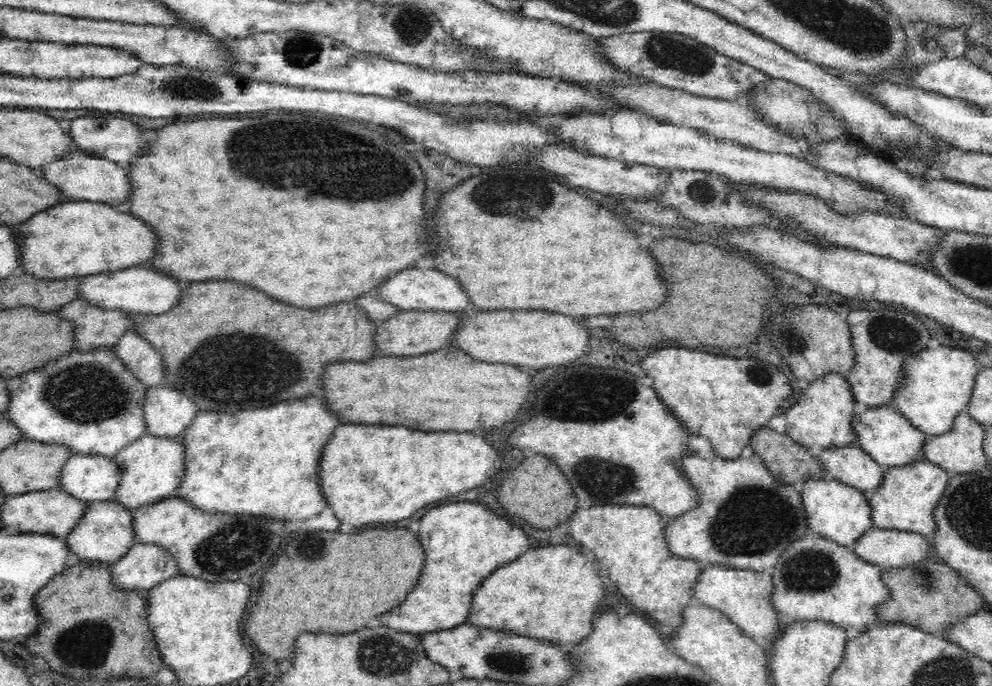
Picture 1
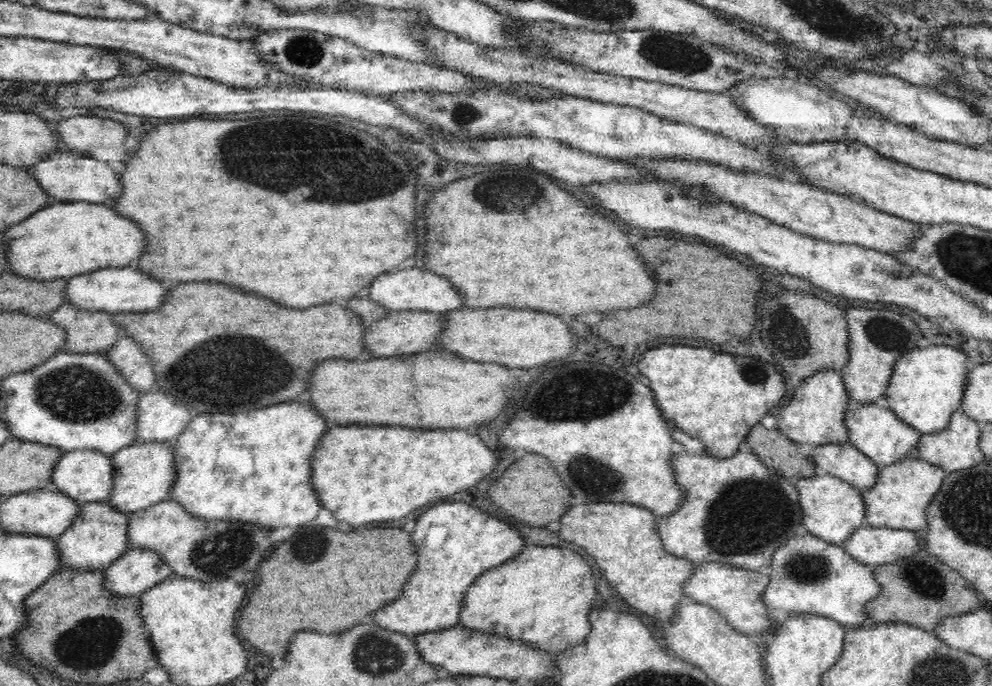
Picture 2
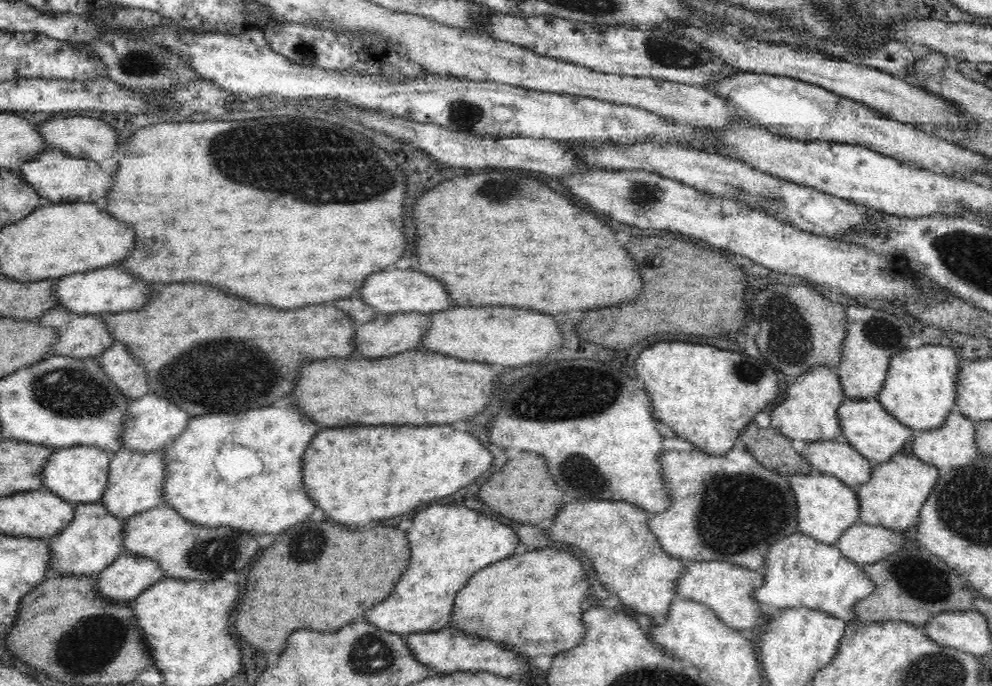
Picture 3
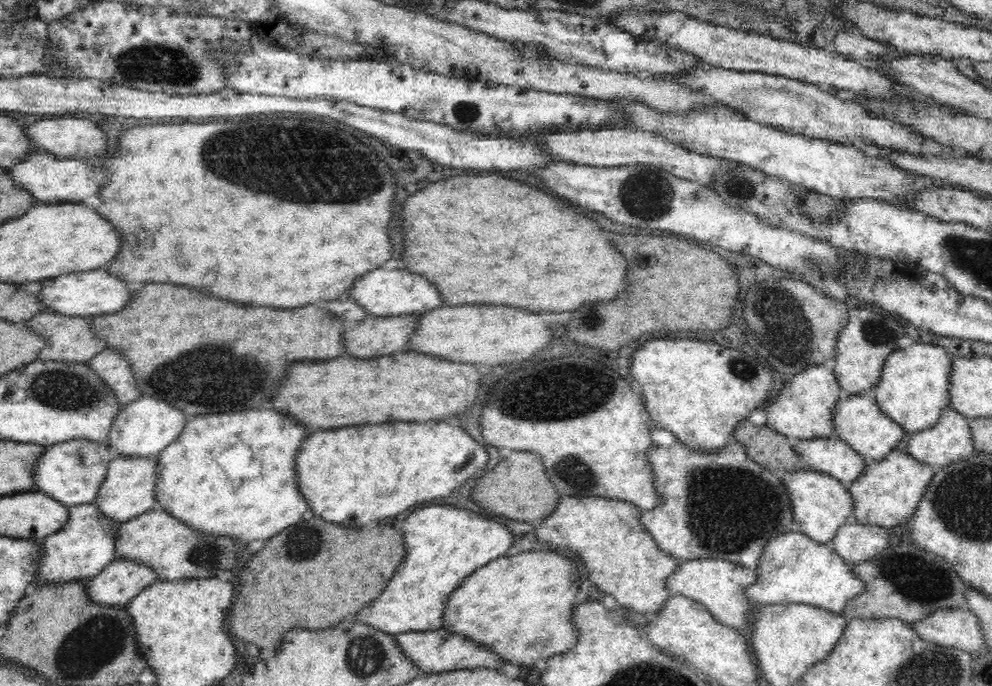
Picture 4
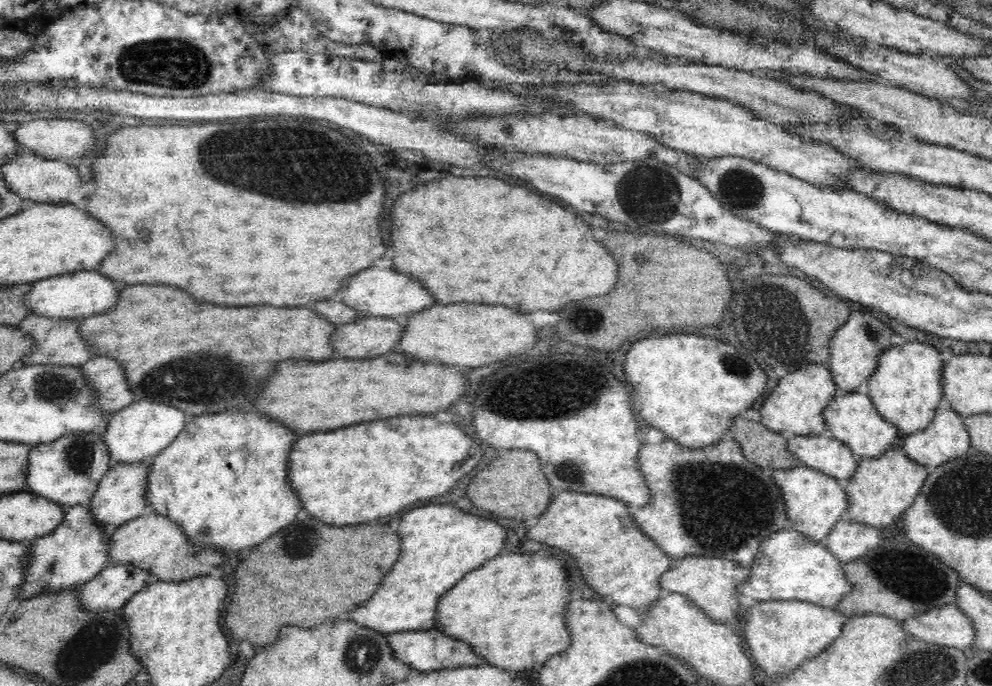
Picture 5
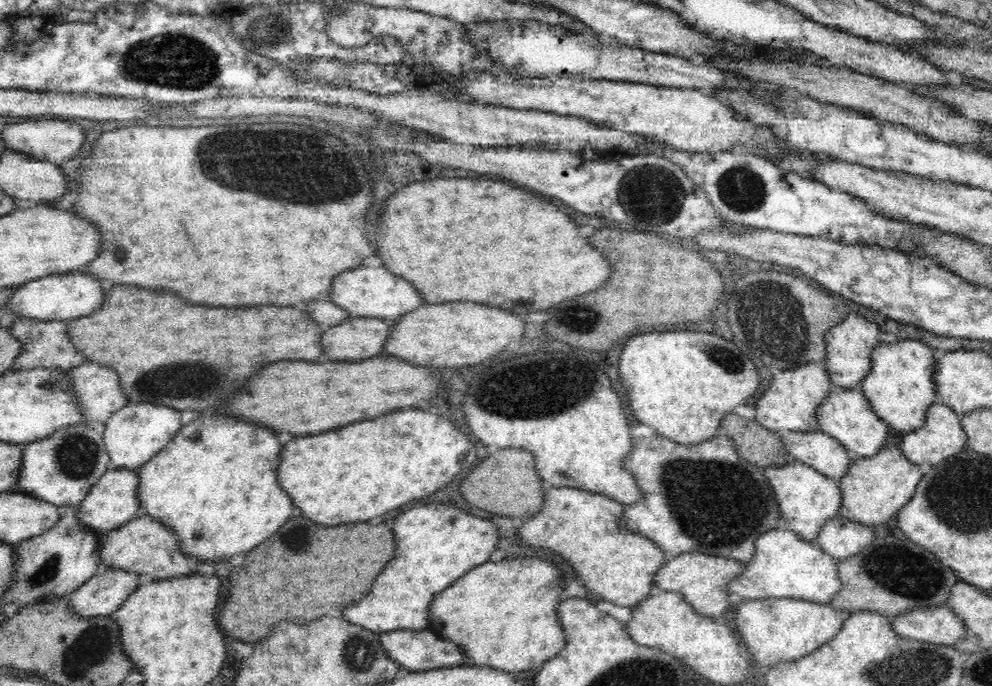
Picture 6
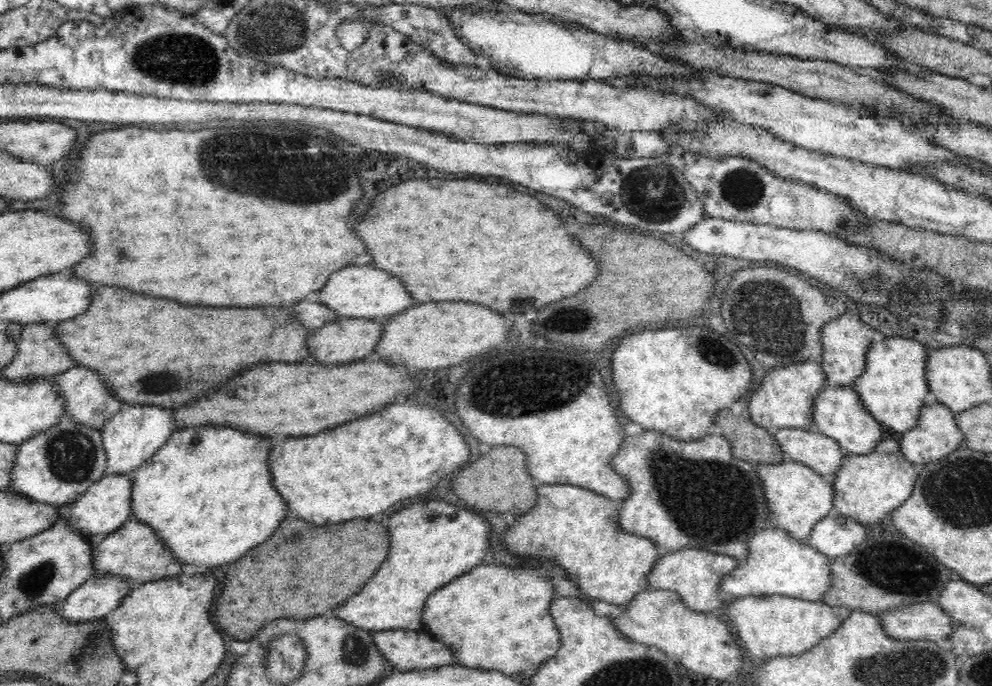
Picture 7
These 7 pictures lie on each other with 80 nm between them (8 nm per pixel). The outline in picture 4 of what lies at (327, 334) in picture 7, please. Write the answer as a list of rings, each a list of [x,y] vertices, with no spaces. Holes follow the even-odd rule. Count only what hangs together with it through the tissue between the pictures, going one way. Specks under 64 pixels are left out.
[[[369,314],[368,318],[358,325],[358,328],[344,332],[345,349],[352,356],[358,356],[358,358],[376,358],[376,356],[386,356],[386,354],[402,352],[402,350],[408,349],[406,344],[413,337],[420,319],[421,316],[419,314],[382,317],[374,317]]]

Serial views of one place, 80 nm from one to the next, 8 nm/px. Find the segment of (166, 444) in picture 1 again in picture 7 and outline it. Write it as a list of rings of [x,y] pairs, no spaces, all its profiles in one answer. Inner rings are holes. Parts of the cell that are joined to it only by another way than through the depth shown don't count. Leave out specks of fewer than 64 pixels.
[[[106,473],[71,505],[64,506],[64,515],[67,515],[68,523],[71,523],[76,532],[95,541],[120,529],[124,522],[133,517],[131,512],[132,485],[133,479],[127,474]]]

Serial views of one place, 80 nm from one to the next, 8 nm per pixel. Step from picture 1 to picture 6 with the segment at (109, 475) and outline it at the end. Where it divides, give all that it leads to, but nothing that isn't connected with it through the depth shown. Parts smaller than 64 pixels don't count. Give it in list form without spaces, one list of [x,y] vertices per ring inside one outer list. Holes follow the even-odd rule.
[[[76,425],[56,431],[49,439],[24,446],[17,489],[56,506],[76,507],[108,471],[109,454],[101,429]]]

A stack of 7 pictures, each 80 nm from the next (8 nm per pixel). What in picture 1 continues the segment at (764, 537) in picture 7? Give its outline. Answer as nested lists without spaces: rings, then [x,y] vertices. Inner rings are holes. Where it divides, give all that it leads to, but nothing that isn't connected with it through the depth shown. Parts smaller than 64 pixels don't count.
[[[818,535],[806,536],[789,544],[780,555],[772,570],[774,592],[772,602],[776,612],[792,616],[800,621],[824,621],[836,625],[850,634],[868,630],[870,624],[880,622],[876,609],[889,599],[888,587],[883,581],[884,568],[862,560],[853,549],[842,546],[832,539]]]

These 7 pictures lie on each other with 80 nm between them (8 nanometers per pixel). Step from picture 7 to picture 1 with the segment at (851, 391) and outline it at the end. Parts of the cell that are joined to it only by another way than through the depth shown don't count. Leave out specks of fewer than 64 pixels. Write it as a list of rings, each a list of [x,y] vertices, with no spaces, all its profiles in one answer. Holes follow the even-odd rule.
[[[893,404],[877,406],[866,410],[864,414],[856,414],[852,424],[857,438],[856,445],[865,450],[885,471],[915,463],[928,439]]]

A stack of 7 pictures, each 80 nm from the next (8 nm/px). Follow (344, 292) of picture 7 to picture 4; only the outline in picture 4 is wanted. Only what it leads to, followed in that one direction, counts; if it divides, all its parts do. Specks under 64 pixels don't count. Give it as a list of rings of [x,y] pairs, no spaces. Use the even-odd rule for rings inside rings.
[[[374,270],[364,274],[352,288],[352,298],[374,317],[423,314],[444,305],[444,300],[434,284],[424,276],[410,274],[406,270]]]

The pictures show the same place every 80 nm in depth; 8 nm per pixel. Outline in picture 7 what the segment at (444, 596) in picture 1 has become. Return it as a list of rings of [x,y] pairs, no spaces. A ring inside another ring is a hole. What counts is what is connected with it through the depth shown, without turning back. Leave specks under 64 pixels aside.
[[[416,502],[390,518],[390,554],[364,590],[336,608],[336,616],[364,630],[376,632],[392,629],[420,630],[420,608],[424,596],[444,588],[448,580],[470,572],[488,552],[490,524],[468,512],[444,502]]]

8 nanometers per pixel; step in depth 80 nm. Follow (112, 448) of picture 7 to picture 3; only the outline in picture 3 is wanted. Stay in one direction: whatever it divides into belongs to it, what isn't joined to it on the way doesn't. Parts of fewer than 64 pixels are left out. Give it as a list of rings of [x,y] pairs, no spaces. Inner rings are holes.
[[[149,392],[140,398],[133,399],[128,405],[125,429],[121,436],[123,446],[136,452],[165,451],[170,443],[184,432],[191,417],[175,402],[158,396],[155,392]]]

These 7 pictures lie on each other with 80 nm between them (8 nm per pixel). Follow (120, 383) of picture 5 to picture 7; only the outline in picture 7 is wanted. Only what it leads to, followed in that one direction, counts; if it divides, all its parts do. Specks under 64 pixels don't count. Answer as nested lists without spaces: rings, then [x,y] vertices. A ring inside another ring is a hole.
[[[79,365],[56,376],[55,380],[60,386],[60,395],[63,395],[64,411],[67,412],[68,419],[100,431],[108,420],[124,406],[120,399],[112,395],[112,389],[109,388],[107,380],[102,380],[102,378],[99,372]]]

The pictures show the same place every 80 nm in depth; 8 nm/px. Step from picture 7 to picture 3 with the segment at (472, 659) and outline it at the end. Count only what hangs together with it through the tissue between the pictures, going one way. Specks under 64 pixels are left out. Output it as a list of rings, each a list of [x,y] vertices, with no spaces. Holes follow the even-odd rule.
[[[544,548],[534,552],[516,554],[498,564],[492,564],[470,578],[464,590],[458,594],[452,614],[452,626],[464,630],[468,634],[476,634],[480,638],[490,638],[502,642],[506,648],[516,650],[522,656],[538,656],[538,654],[558,654],[579,645],[584,638],[587,626],[583,621],[582,602],[588,594],[588,576],[582,568],[582,562],[570,552]]]

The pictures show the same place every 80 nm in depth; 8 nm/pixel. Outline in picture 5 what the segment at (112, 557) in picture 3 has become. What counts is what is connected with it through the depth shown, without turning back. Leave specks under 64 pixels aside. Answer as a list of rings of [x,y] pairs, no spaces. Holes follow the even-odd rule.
[[[89,505],[63,507],[64,520],[59,528],[31,542],[31,563],[19,586],[18,602],[36,594],[71,588],[80,591],[110,563],[109,538],[112,529],[93,518]]]

